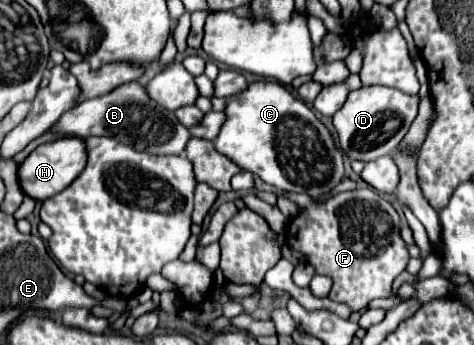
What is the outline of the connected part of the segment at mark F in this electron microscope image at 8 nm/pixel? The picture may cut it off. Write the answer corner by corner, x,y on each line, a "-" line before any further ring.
360,188
350,192
340,192
326,200
322,206
314,204
306,194
286,194
300,206
300,212
290,220
286,242
294,250
300,250
308,256
308,262
316,268
316,274
330,274
334,286
330,290
330,300
344,302
350,306
352,312
364,310
376,298
390,298
390,286
394,278
404,272
408,264
408,250
404,240
400,238
400,216
392,208
390,202
380,198
374,190

